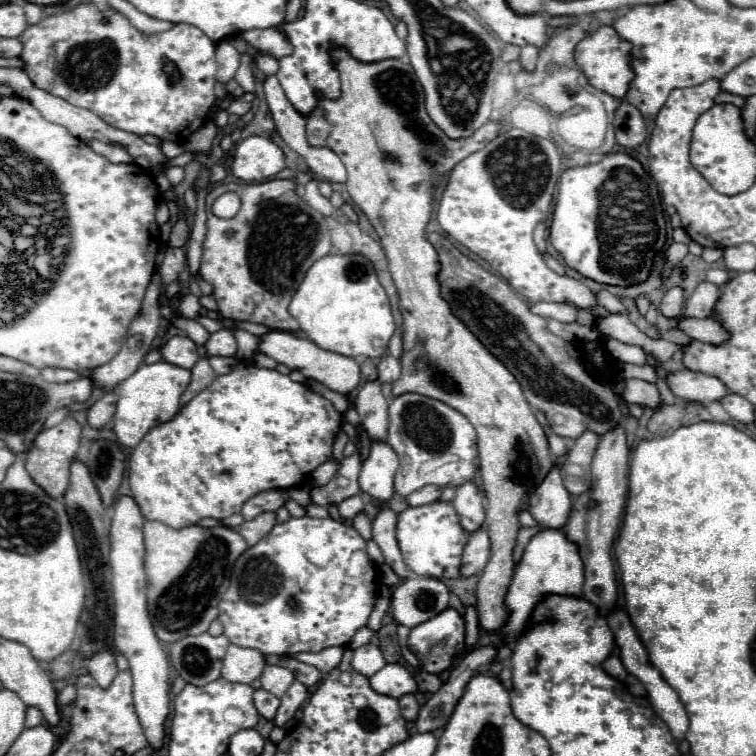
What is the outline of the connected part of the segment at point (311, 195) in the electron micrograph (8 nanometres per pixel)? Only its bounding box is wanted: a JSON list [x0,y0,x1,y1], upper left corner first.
[303,179,335,215]

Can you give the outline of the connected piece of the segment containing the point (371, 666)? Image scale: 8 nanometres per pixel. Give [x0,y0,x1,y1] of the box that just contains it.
[351,645,385,677]

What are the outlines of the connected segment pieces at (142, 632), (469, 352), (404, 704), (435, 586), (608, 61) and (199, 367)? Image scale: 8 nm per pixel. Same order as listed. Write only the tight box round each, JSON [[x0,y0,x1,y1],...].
[[109,495,169,749],[307,47,553,631],[399,695,419,721],[393,577,449,627],[575,25,633,99],[181,357,215,405]]

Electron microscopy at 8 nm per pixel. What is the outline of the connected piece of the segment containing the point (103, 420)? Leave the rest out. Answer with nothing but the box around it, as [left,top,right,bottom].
[87,391,117,429]

